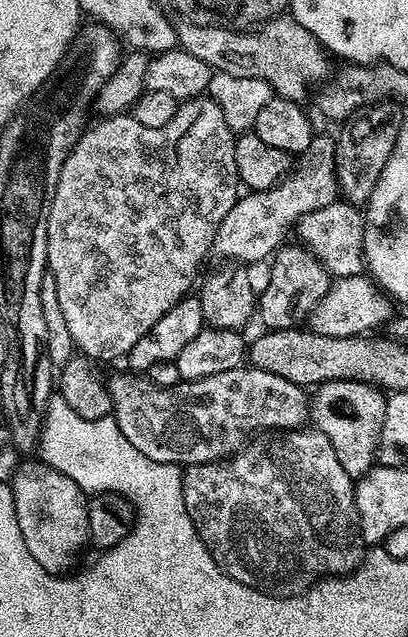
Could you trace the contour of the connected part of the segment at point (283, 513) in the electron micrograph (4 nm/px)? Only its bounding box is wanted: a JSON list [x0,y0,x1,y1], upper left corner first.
[183,426,365,596]

